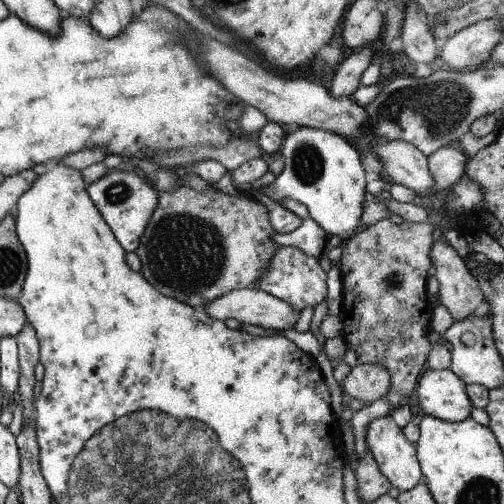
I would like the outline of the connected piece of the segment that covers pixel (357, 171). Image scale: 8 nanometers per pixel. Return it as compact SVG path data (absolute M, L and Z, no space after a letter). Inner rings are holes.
M292 127L285 135L279 154L284 161L281 174L272 183L256 191L266 194L279 203L286 198L304 204L307 206L310 218L314 219L330 236L334 234L342 236L341 245L346 244L350 240L350 234L358 228L358 220L362 216L362 200L366 194L366 172L364 166L360 164L360 150L338 133L314 127Z

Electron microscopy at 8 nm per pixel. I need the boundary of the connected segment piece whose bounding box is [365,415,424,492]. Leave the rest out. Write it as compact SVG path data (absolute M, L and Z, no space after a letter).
M392 415L375 418L366 427L365 442L369 452L379 464L383 475L389 478L393 487L399 488L401 492L414 488L418 483L424 481L421 466L417 457L415 443L410 443L403 428L398 426Z

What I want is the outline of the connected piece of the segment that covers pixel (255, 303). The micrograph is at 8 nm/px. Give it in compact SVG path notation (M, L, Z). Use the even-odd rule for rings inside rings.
M238 289L225 294L211 305L202 308L209 314L209 317L221 321L226 320L226 318L236 318L240 323L255 324L266 330L275 330L278 333L294 329L301 314L289 302L276 298L273 294L260 289Z

